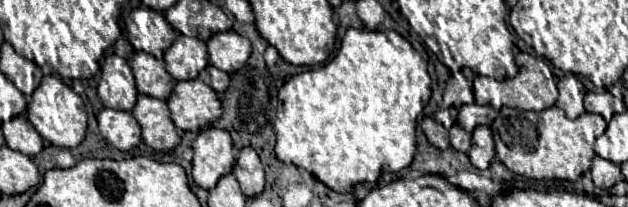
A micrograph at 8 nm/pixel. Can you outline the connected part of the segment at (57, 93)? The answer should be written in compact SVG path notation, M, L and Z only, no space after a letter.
M55 74L43 76L39 86L35 88L31 102L27 106L27 120L45 140L59 148L77 148L85 138L87 130L87 112L81 96L75 94L67 84L63 84L61 78L57 78Z

